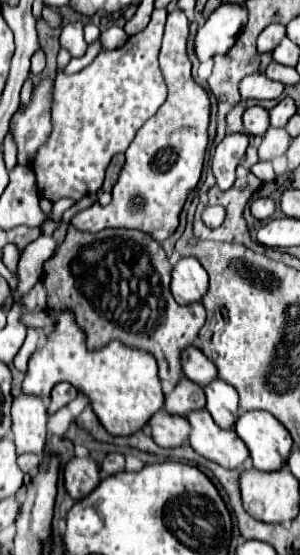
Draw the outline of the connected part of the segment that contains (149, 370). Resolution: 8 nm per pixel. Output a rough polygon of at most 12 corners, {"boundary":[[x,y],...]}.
{"boundary":[[72,310],[30,356],[22,392],[64,380],[114,436],[164,406],[152,354],[88,350]]}

